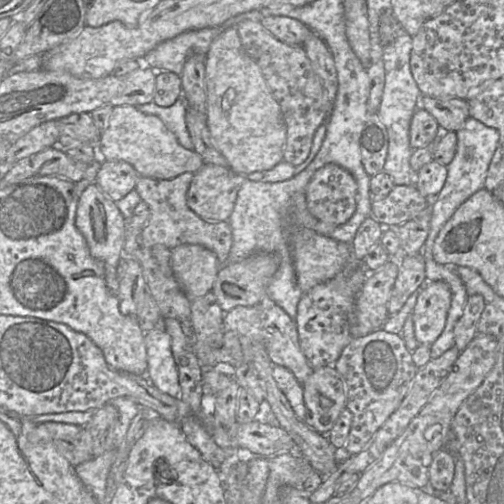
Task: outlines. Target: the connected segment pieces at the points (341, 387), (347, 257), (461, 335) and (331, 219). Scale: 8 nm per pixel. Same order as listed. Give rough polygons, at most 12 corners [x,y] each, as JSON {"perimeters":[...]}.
{"perimeters":[[[334,366],[302,384],[304,422],[327,436],[346,405]],[[308,228],[290,247],[304,293],[352,259],[349,243]],[[479,294],[468,297],[454,327],[461,352],[477,334],[485,305]],[[326,164],[306,188],[307,208],[342,225],[355,211],[350,172]]]}

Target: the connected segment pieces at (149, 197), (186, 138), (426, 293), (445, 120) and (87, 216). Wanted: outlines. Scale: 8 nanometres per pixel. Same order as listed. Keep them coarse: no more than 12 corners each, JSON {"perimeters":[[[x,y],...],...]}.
{"perimeters":[[[194,173],[139,178],[150,211],[141,231],[150,249],[198,244],[222,264],[231,249],[227,221],[188,207]],[[183,96],[168,107],[153,101],[135,106],[159,117],[181,146],[194,150]],[[444,281],[419,290],[415,338],[431,345],[444,330],[452,293]],[[422,95],[419,105],[442,131],[470,118],[463,99]],[[93,182],[75,224],[117,295],[126,219]]]}

